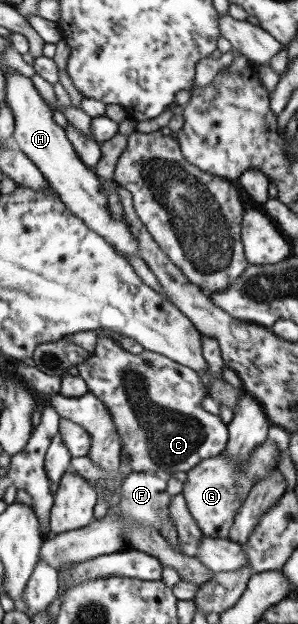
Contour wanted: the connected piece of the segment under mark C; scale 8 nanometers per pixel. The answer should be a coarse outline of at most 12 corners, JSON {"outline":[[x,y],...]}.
{"outline":[[105,334],[73,372],[132,472],[187,473],[226,448],[191,368]]}

